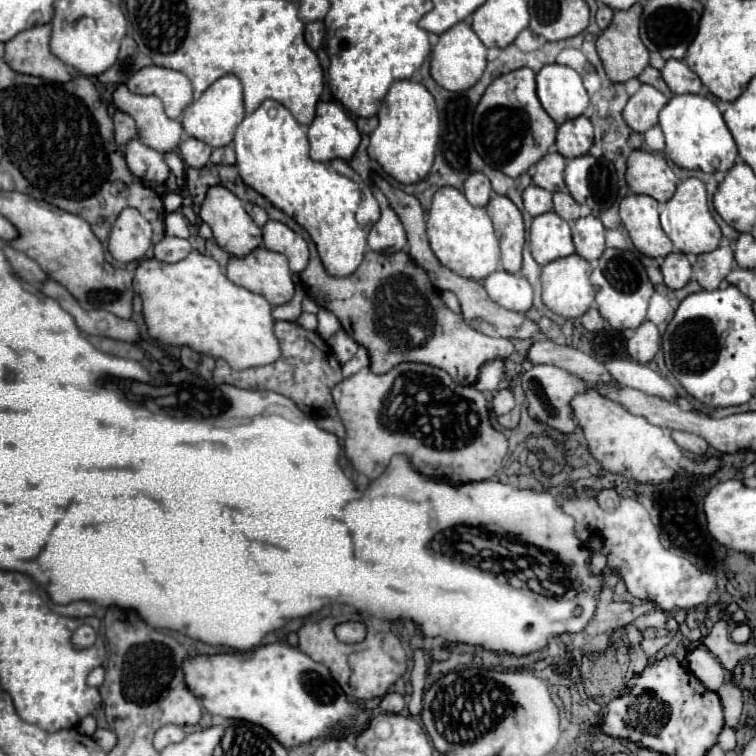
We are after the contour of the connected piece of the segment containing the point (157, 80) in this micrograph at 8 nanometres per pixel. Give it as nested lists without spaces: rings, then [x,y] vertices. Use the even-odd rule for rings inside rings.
[[[157,65],[143,67],[127,81],[127,89],[139,95],[157,95],[163,105],[165,113],[171,119],[177,119],[183,109],[193,101],[193,87],[191,81],[181,73]]]

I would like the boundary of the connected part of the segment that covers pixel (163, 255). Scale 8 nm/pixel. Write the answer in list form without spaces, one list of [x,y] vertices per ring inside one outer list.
[[[165,235],[165,239],[161,239],[161,243],[155,245],[155,259],[161,263],[177,263],[185,259],[191,251],[193,247],[187,239]]]

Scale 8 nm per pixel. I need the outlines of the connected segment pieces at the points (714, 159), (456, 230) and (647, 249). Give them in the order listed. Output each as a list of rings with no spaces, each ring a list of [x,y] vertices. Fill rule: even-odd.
[[[675,95],[659,113],[659,125],[665,135],[665,157],[683,169],[701,169],[705,173],[729,171],[737,159],[737,145],[727,129],[719,107],[703,95]]]
[[[441,187],[433,195],[427,215],[427,237],[437,259],[461,277],[483,281],[499,267],[499,239],[485,207],[473,207],[455,187]]]
[[[627,195],[621,201],[619,215],[633,245],[649,257],[667,257],[673,243],[659,225],[659,203],[649,195]]]

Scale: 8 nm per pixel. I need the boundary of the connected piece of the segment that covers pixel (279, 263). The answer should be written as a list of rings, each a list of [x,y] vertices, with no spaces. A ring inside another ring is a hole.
[[[257,247],[245,257],[231,257],[227,277],[251,293],[263,295],[273,307],[293,297],[293,279],[285,255],[265,247]]]

